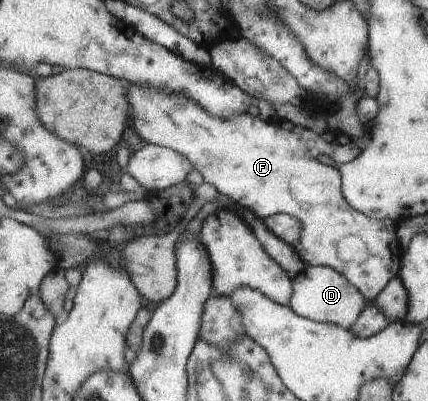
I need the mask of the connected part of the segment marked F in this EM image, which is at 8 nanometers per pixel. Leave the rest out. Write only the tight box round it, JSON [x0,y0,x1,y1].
[120,80,402,303]

